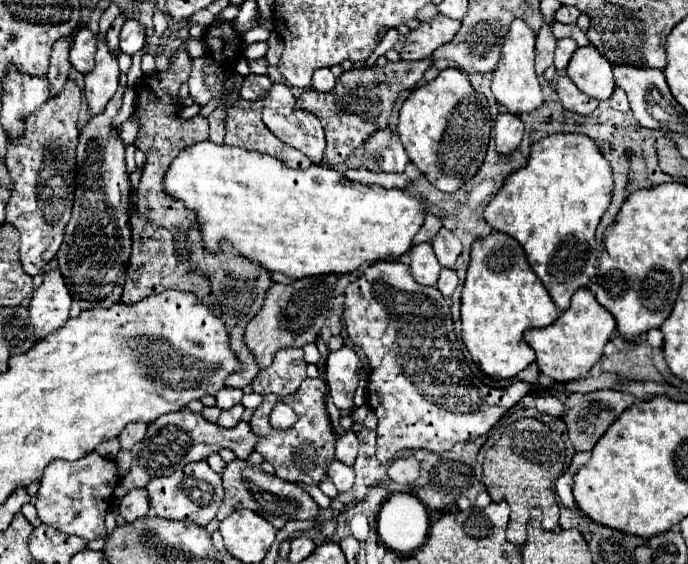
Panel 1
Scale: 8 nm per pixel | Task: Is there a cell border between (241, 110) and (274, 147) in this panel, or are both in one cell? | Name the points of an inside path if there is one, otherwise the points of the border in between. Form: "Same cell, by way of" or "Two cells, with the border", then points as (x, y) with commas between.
Same cell, by way of (258, 123)

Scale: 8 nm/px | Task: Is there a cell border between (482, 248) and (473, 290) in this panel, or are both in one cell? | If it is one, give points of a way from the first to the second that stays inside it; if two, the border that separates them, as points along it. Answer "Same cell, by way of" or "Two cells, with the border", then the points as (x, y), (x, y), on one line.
Same cell, by way of (470, 286)

